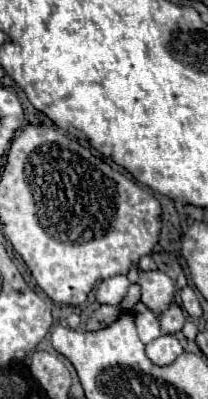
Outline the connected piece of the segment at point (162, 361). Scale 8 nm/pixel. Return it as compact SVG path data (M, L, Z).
M161 335L145 347L145 353L155 365L169 365L183 353L183 347L175 335Z

